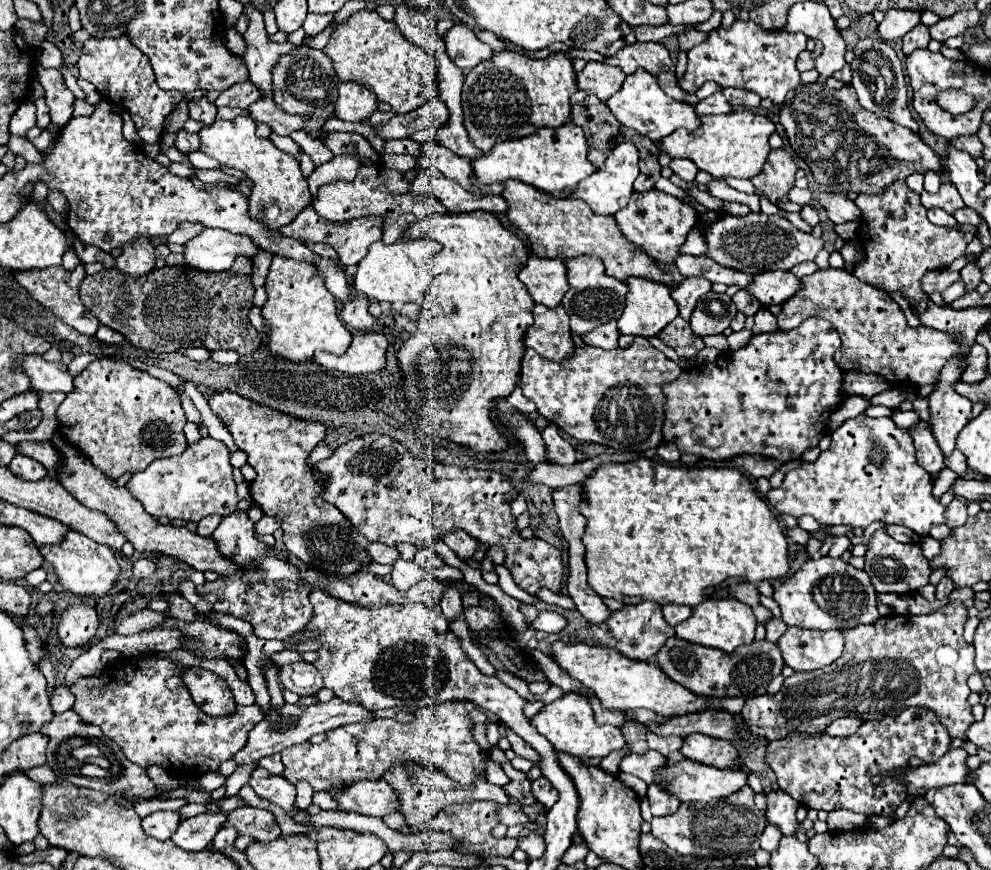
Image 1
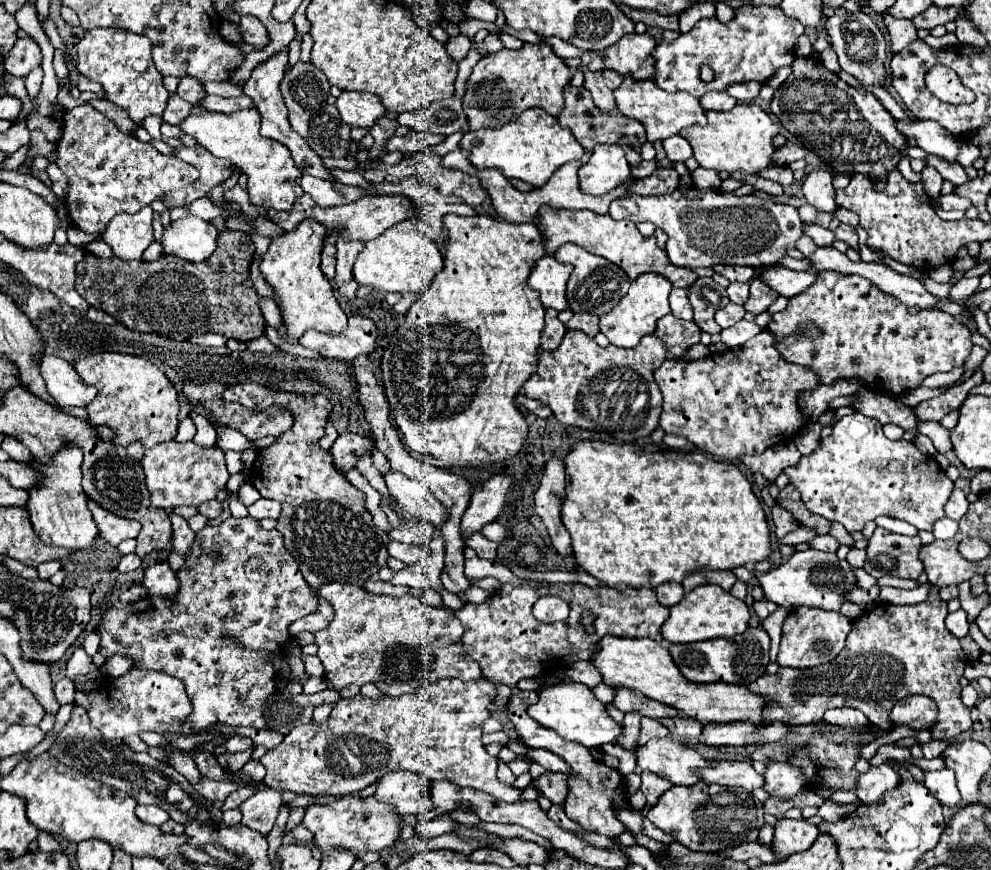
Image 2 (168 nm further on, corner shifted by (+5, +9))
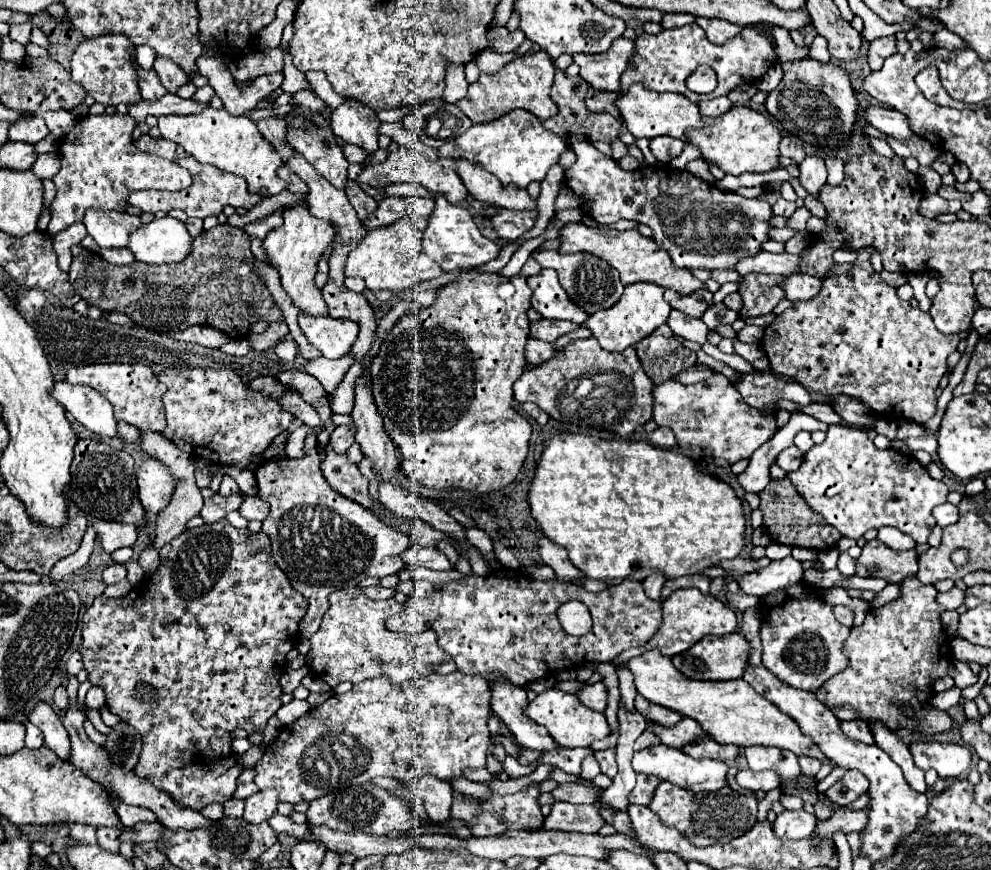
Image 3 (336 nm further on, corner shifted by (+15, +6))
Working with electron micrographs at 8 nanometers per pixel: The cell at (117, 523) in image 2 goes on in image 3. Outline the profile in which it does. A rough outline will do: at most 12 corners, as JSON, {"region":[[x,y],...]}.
{"region":[[94,520],[102,548],[112,554],[136,542],[136,526]]}

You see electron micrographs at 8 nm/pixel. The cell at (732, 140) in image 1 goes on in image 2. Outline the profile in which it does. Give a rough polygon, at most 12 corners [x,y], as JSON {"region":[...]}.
{"region":[[754,103],[682,131],[700,167],[758,173],[778,125]]}

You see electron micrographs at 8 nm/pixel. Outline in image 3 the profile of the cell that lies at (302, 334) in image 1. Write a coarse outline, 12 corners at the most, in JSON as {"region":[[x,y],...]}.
{"region":[[296,204],[262,242],[292,304],[328,316],[314,284],[334,228]]}

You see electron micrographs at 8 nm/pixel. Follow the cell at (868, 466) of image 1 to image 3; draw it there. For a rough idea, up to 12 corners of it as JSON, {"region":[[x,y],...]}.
{"region":[[830,424],[790,472],[846,538],[926,542],[948,486],[866,430]]}

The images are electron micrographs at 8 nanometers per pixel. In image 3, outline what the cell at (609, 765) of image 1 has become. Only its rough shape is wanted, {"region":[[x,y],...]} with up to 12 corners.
{"region":[[616,670],[626,710],[634,708],[636,688],[628,670]]}

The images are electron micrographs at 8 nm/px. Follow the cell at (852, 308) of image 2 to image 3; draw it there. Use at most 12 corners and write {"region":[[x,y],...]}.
{"region":[[870,262],[764,328],[774,372],[926,424],[960,336]]}

